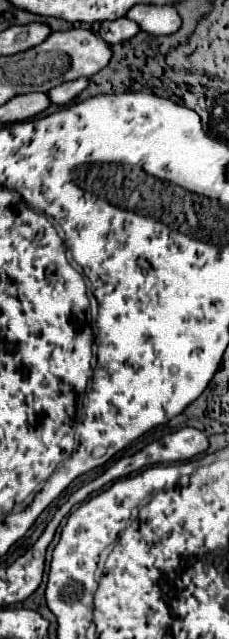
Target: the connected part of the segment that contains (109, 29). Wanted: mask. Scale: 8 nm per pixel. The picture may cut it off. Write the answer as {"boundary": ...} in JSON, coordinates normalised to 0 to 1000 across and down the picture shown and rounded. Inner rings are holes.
{"boundary":[[[537,25],[537,28],[511,28],[511,31],[459,31],[459,34],[441,34],[432,56],[459,66],[476,66],[476,69],[511,69],[511,66],[581,59],[607,47],[616,47],[607,38],[590,38],[581,31],[563,31],[563,28]]]}

